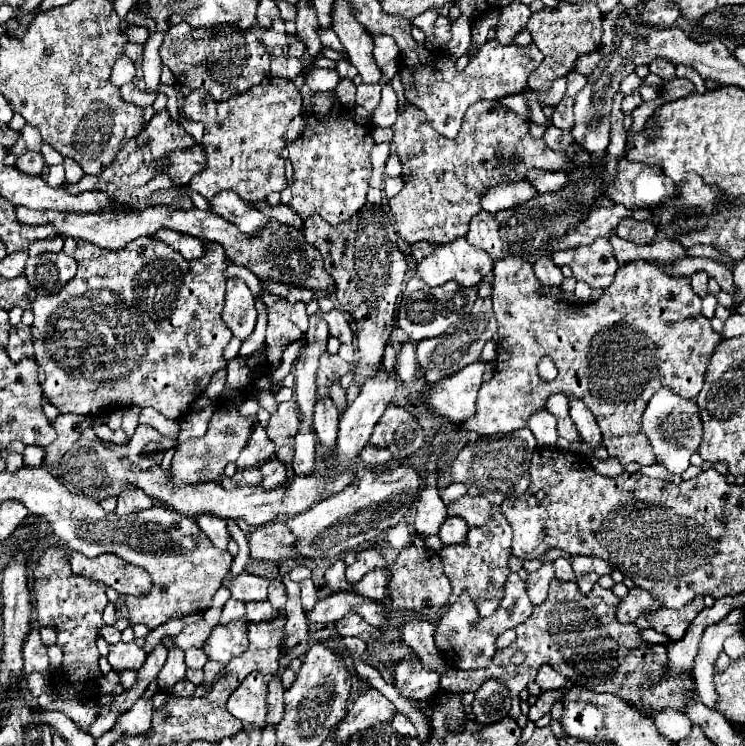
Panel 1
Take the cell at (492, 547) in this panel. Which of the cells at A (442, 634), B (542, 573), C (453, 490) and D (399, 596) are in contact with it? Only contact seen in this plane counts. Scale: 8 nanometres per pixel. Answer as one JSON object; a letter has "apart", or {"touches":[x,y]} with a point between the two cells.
{"A":{"touches":[475,602]},"B":"apart","C":"apart","D":{"touches":[445,574]}}

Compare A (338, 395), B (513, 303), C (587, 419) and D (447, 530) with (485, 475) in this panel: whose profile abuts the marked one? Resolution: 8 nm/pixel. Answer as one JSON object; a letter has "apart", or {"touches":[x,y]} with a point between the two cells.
{"A":"apart","B":{"touches":[503,432]},"C":"apart","D":"apart"}

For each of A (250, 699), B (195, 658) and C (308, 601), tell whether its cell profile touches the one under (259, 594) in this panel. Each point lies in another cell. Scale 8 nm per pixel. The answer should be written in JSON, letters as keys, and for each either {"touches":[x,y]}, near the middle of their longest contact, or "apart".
{"A":"apart","B":"apart","C":"apart"}

